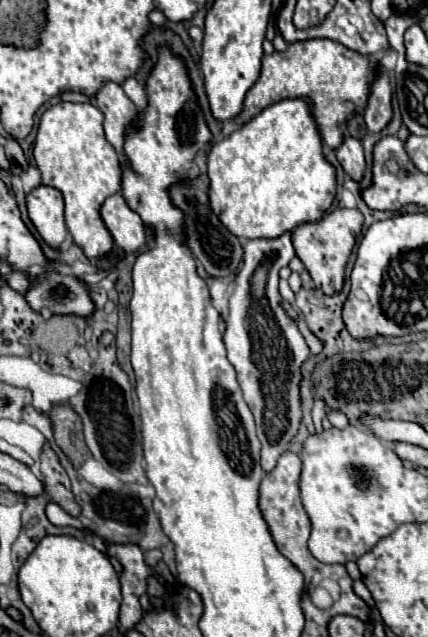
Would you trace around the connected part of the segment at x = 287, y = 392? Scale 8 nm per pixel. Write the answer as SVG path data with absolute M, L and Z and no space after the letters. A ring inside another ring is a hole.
M284 232L282 236L274 240L248 240L244 246L244 264L242 270L236 276L236 290L230 298L230 312L226 316L226 334L224 344L228 350L228 360L236 370L238 384L242 388L244 400L256 420L258 438L262 442L262 470L270 472L278 456L288 448L292 436L298 432L300 426L300 396L298 396L298 384L300 384L300 364L308 358L310 348L296 328L296 324L286 316L284 308L280 306L280 294L278 294L278 270L282 266L288 266L288 262L296 256L292 246L292 232Z

